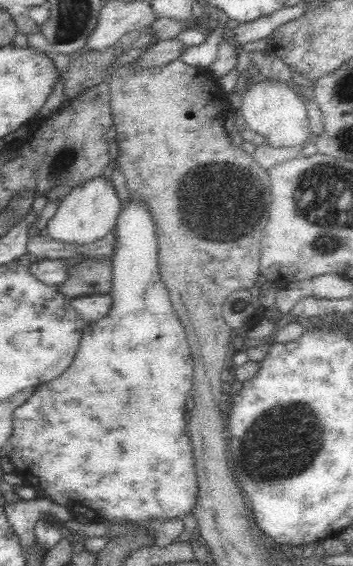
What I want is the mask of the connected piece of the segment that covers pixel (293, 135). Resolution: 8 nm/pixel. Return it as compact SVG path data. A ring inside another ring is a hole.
M260 79L245 92L241 105L242 118L249 130L254 130L265 138L268 146L305 146L311 134L309 119L303 98L298 97L296 88L282 81Z

